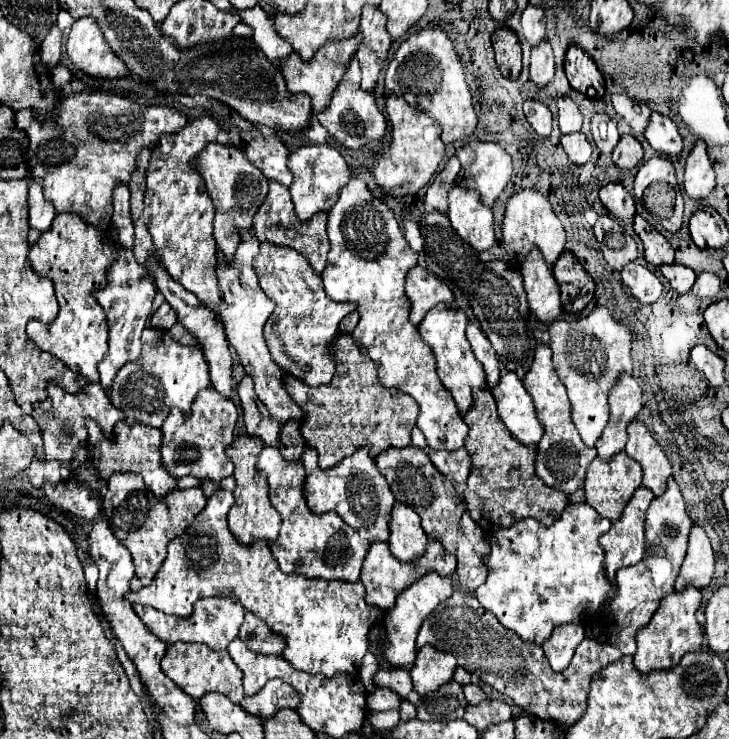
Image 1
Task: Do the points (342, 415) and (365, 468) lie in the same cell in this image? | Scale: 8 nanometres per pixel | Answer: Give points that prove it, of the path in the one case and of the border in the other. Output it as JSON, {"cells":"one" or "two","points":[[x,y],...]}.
{"cells":"two","points":[[307,447],[316,449],[320,468],[325,471],[337,466],[344,458],[352,455],[361,447],[368,447],[371,457],[375,459]]}

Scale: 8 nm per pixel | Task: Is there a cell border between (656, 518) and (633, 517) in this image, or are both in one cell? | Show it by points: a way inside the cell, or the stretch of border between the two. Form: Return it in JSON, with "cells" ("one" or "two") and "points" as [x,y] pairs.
{"cells":"two","points":[[613,586],[616,572],[620,568],[641,563],[645,558],[646,541],[644,528],[646,514],[655,497]]}

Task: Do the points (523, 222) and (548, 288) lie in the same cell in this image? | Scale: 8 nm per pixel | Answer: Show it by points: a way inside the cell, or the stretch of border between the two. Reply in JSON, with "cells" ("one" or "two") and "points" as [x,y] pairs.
{"cells":"two","points":[[519,268],[525,262],[533,247],[540,249],[544,260],[548,264],[553,265]]}

